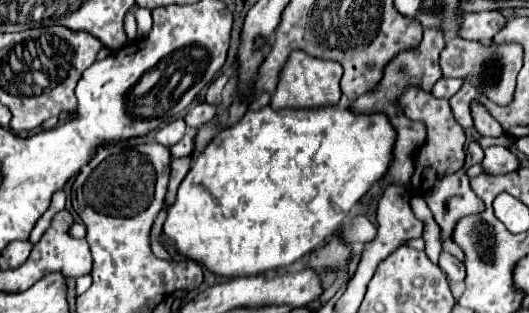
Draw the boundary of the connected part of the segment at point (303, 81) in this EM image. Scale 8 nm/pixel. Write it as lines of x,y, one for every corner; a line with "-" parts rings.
300,50
292,52
290,60
286,62
278,88
272,96
270,106
276,110
310,110
310,108
324,108
324,106
336,106
340,100
340,78
342,78
342,66
332,60
318,60
312,58

